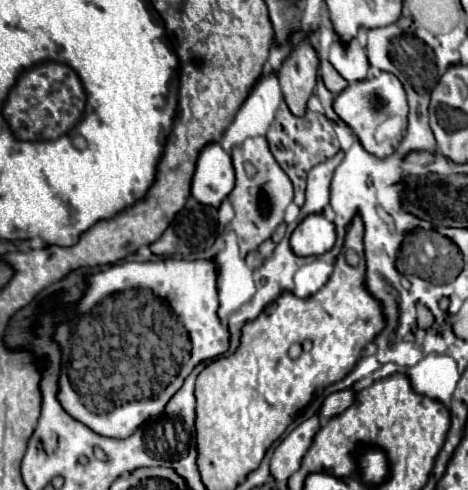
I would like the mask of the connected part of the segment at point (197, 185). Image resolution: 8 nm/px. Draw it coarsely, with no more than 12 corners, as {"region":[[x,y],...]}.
{"region":[[207,145],[191,195],[219,207],[235,185],[231,155]]}

